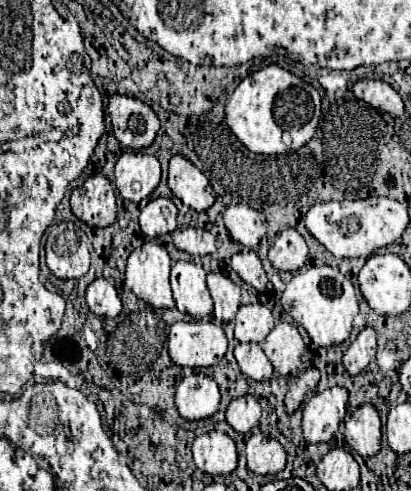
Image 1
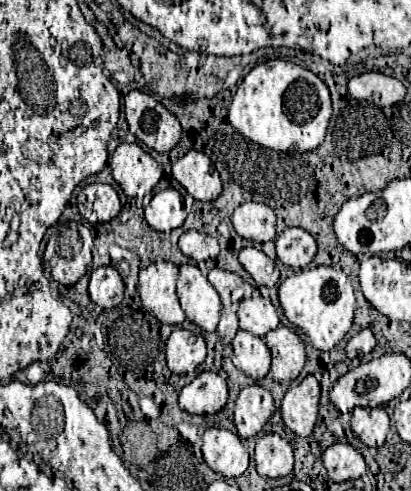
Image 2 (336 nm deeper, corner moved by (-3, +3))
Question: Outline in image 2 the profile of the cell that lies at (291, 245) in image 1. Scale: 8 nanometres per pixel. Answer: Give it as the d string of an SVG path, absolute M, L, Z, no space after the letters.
M288 228L276 240L276 256L282 264L302 270L316 254L316 240L302 228Z

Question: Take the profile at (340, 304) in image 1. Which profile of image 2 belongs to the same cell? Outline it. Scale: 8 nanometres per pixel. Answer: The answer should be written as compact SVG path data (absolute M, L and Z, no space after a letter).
M316 266L312 270L288 276L278 290L280 306L286 318L304 332L310 344L318 350L332 350L352 328L356 298L350 278L332 266Z

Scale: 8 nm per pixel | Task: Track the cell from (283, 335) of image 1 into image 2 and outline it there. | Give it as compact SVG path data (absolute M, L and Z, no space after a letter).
M278 326L266 334L266 344L272 352L270 372L274 382L294 380L306 364L306 348L302 338L294 330Z

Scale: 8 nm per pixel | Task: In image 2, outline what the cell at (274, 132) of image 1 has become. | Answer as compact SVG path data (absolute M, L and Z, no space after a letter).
M280 58L252 68L236 90L228 110L228 120L240 134L278 152L316 150L324 140L330 116L328 86L310 70Z

